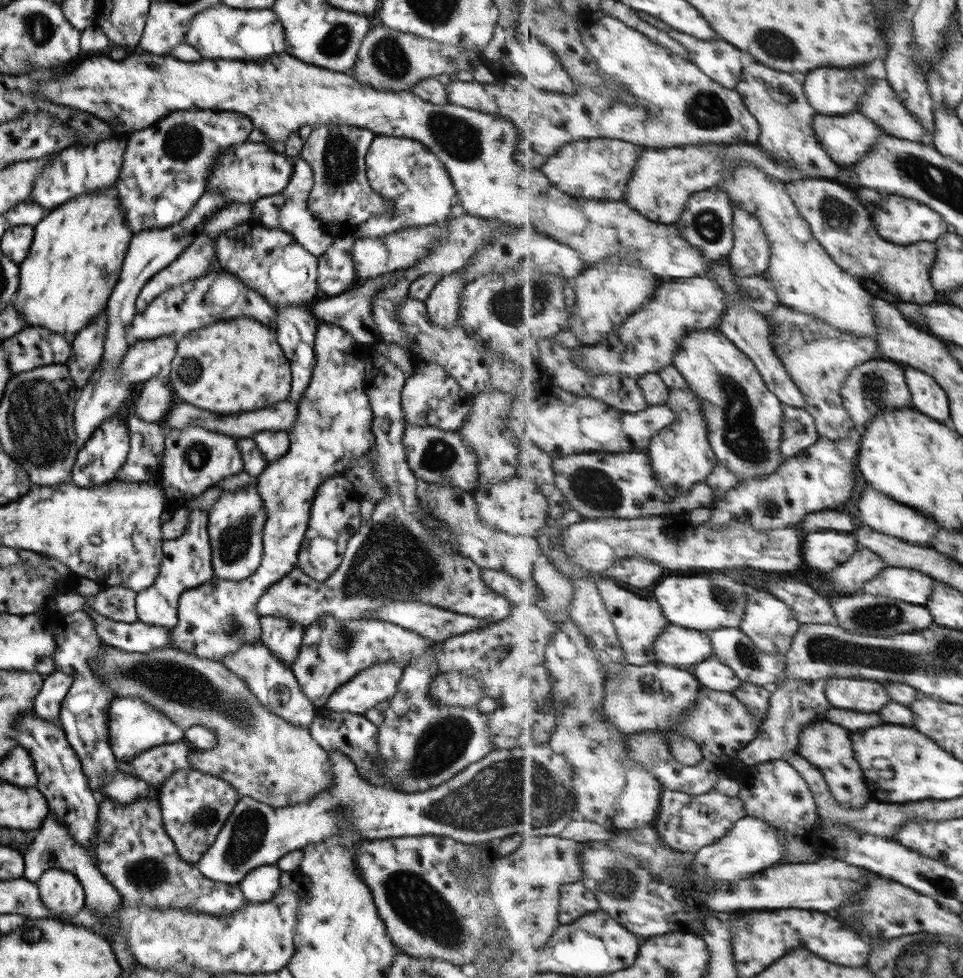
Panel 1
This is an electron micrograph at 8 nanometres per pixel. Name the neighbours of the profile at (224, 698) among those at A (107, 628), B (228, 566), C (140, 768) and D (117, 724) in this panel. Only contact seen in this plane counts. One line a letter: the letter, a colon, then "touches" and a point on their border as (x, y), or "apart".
A: touches (141, 653)
B: apart
C: touches (187, 759)
D: touches (153, 708)

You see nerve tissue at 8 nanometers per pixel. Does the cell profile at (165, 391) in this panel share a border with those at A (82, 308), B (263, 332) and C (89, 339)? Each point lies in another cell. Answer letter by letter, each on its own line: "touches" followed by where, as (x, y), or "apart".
A: apart
B: touches (169, 384)
C: apart

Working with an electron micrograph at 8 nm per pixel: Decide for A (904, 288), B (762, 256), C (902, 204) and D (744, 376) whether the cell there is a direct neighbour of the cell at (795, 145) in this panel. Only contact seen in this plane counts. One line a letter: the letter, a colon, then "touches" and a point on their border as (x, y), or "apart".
A: touches (822, 178)
B: apart
C: apart
D: apart

